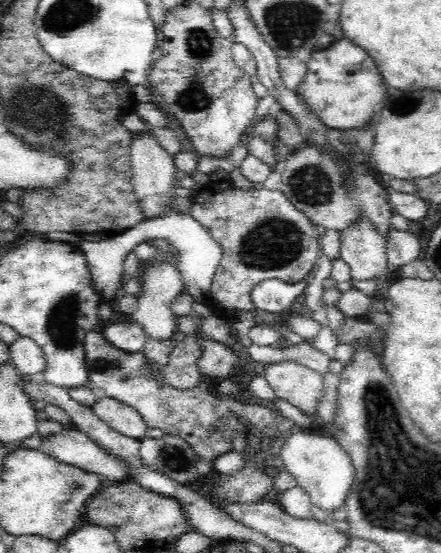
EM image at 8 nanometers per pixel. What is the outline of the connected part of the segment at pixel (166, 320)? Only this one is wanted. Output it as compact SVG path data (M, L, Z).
M149 261L142 265L140 273L141 292L138 298L137 311L126 318L144 327L149 338L156 340L171 340L177 332L177 316L171 311L171 304L180 294L185 293L184 280L175 265L169 261Z

